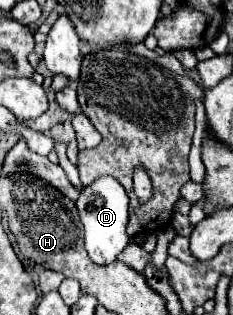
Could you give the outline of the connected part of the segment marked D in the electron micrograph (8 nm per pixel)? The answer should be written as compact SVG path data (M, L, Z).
M109 175L95 179L89 187L81 191L81 197L77 199L77 209L81 215L81 221L85 225L85 247L93 263L97 265L109 265L117 259L117 255L127 247L129 235L127 235L127 209L129 209L129 197L125 189Z

